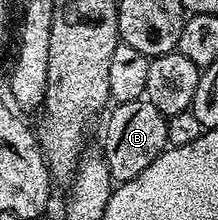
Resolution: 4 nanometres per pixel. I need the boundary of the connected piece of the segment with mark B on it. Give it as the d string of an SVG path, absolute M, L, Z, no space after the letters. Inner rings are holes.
M146 100L121 102L111 107L112 115L104 126L104 151L102 157L110 168L113 183L119 184L134 180L138 172L146 172L162 151L169 149L166 128L168 119L154 104ZM113 109L113 110L112 110Z

